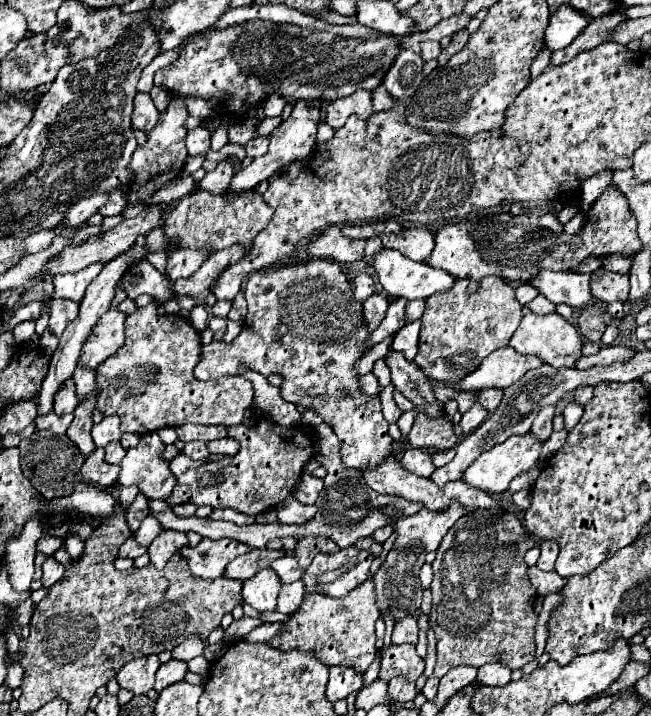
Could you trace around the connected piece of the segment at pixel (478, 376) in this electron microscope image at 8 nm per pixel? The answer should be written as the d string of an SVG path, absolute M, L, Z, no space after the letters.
M503 346L489 354L477 372L471 372L457 384L461 390L485 390L485 388L507 388L515 384L525 372L543 366L537 356L525 356L515 352L511 346Z

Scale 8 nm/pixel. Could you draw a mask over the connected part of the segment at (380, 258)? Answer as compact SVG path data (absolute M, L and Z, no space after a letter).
M383 248L381 252L377 252L373 256L371 266L375 268L375 274L379 276L383 288L387 290L389 296L393 298L407 298L407 300L417 300L417 298L429 298L435 292L443 292L447 288L451 288L455 284L455 278L449 276L445 270L437 270L431 268L425 262L413 262L407 256L403 256L401 252Z

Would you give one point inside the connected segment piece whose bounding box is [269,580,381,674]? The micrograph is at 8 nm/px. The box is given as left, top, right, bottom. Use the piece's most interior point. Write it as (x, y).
(337, 630)

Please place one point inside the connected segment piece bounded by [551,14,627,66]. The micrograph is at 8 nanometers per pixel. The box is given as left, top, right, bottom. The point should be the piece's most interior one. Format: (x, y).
(598, 31)

